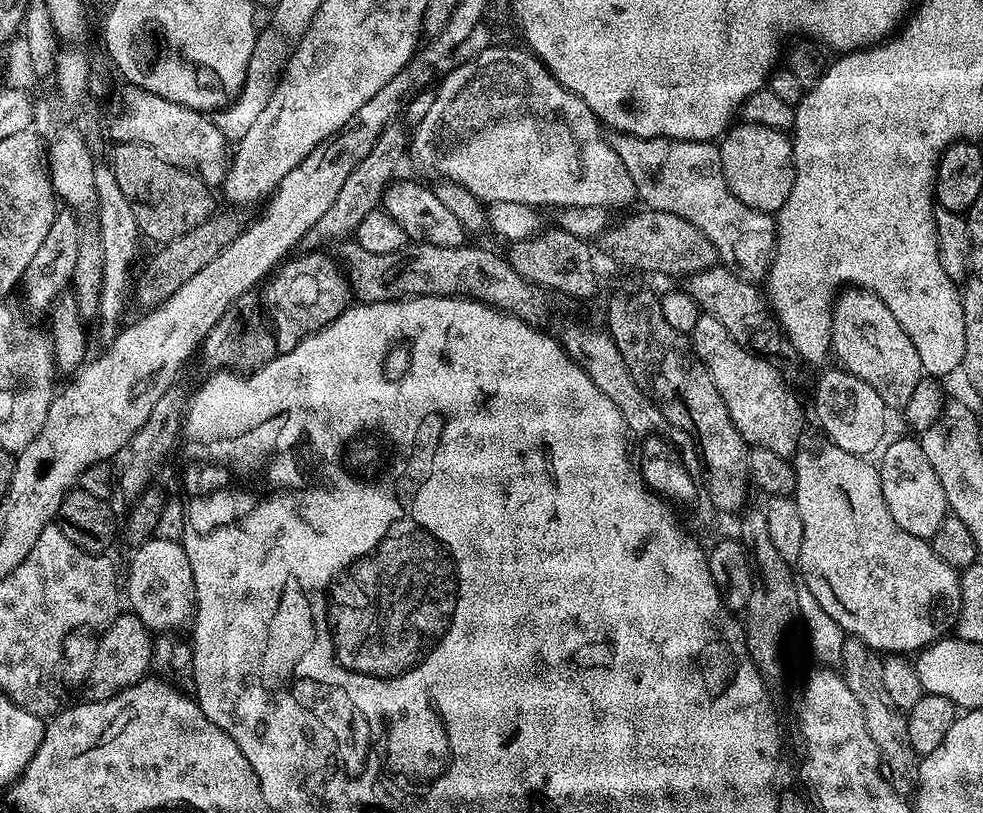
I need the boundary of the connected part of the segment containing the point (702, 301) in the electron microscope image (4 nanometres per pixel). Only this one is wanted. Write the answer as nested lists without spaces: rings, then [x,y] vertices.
[[[713,266],[701,272],[695,272],[686,280],[686,291],[698,302],[701,313],[705,316],[718,318],[722,326],[743,348],[748,348],[769,358],[777,358],[785,351],[789,351],[790,345],[780,328],[780,323],[772,315],[772,309],[766,303],[765,297],[756,289],[755,283],[749,282],[740,275],[739,271],[731,267],[720,268]]]

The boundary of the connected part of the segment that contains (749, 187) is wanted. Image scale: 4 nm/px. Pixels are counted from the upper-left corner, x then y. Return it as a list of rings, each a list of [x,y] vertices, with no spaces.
[[[737,123],[729,127],[718,144],[720,150],[720,165],[722,174],[728,183],[731,196],[738,198],[741,204],[756,214],[775,214],[786,202],[792,185],[792,141],[785,133],[778,130],[770,130],[766,126],[757,124]]]

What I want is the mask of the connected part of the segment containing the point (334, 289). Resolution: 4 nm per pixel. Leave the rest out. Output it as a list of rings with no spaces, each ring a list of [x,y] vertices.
[[[317,250],[300,254],[297,260],[289,259],[267,281],[268,289],[264,292],[264,300],[268,303],[266,316],[276,334],[277,353],[294,350],[298,342],[315,332],[321,332],[353,303],[354,295],[345,269],[341,265],[339,268],[330,257],[323,256],[324,254],[323,251]]]

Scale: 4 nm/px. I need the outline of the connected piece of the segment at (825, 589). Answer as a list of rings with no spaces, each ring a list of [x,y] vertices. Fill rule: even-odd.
[[[835,446],[817,452],[801,451],[795,457],[794,499],[802,514],[802,554],[798,576],[818,598],[818,606],[838,622],[845,634],[852,635],[880,654],[916,654],[934,639],[932,612],[960,611],[960,577],[957,569],[946,566],[934,554],[929,541],[906,534],[882,498],[880,470],[871,459],[855,456]]]

